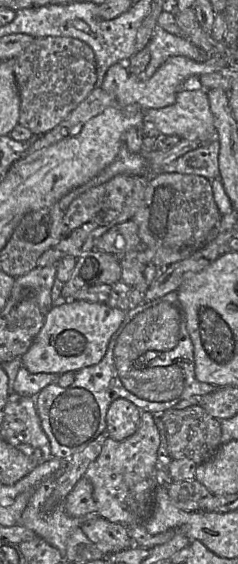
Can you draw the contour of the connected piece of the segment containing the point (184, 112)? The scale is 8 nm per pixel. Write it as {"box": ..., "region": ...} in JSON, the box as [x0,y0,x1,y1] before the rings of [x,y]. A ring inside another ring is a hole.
{"box":[143,89,217,145],"region":[[[205,89],[180,90],[174,104],[143,111],[144,121],[153,122],[164,135],[198,140],[201,145],[217,139],[214,116]]]}

